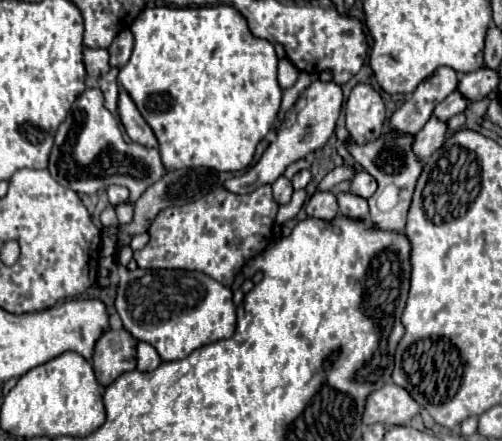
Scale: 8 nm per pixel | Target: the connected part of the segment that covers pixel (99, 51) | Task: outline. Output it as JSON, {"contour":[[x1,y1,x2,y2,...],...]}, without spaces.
{"contour":[[84,48,84,64,90,80,96,80,110,70,110,54,104,48]]}

